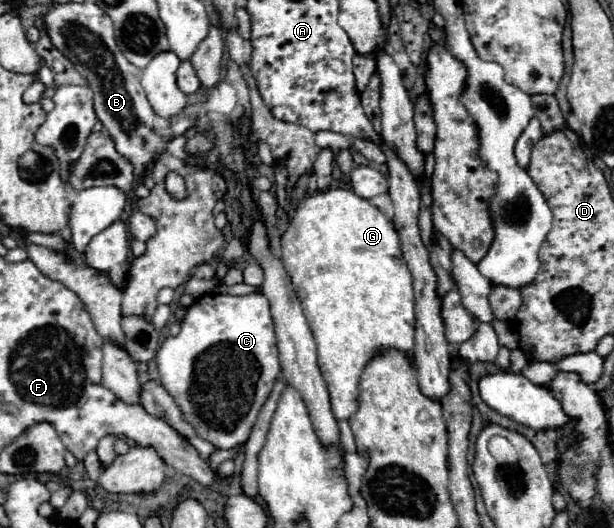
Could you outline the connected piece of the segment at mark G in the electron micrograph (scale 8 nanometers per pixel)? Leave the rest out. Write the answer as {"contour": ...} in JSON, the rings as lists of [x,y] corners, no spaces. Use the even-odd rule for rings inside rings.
{"contour":[[[331,187],[329,191],[313,191],[307,195],[281,237],[281,257],[317,343],[319,369],[329,389],[331,411],[337,421],[349,419],[359,405],[359,377],[375,355],[397,349],[413,361],[415,297],[411,271],[403,259],[399,235],[393,223],[367,199],[357,197],[349,189]]]}

